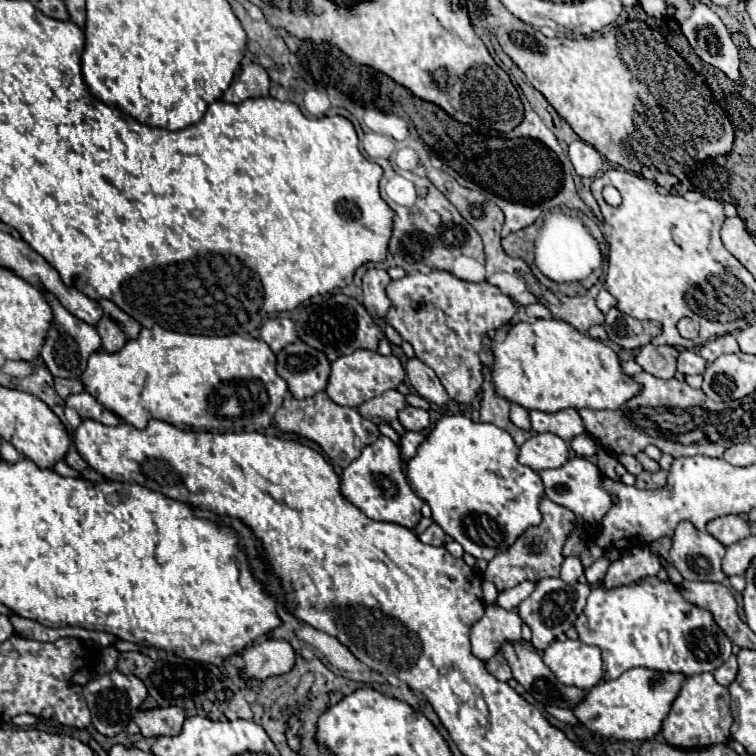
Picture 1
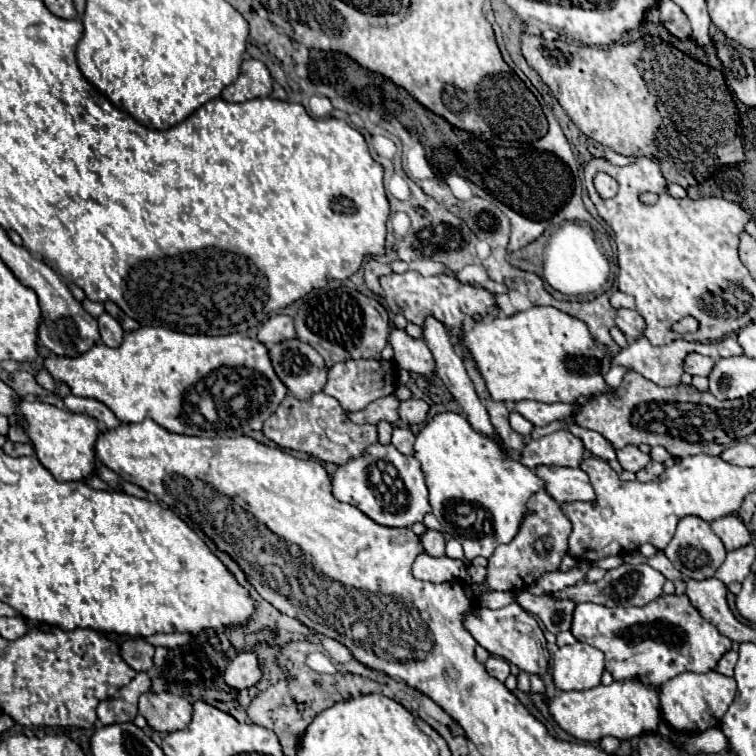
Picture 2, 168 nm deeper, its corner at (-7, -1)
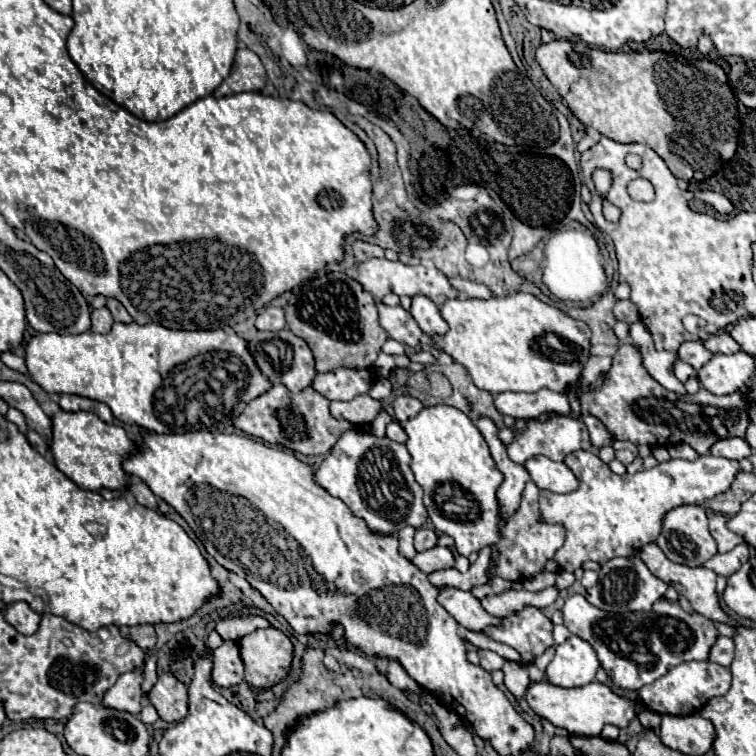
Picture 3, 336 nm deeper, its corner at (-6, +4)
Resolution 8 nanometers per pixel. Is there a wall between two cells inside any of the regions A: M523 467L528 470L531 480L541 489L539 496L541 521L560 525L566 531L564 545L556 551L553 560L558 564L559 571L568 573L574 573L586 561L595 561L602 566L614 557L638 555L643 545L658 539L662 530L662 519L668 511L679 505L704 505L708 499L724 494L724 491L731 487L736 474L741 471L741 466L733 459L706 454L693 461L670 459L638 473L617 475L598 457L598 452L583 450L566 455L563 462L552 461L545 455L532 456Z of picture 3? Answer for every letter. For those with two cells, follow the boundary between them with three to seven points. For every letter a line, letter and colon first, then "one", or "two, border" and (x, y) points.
A: two, border (563, 461), (578, 482), (576, 488), (562, 493), (547, 489), (541, 490)

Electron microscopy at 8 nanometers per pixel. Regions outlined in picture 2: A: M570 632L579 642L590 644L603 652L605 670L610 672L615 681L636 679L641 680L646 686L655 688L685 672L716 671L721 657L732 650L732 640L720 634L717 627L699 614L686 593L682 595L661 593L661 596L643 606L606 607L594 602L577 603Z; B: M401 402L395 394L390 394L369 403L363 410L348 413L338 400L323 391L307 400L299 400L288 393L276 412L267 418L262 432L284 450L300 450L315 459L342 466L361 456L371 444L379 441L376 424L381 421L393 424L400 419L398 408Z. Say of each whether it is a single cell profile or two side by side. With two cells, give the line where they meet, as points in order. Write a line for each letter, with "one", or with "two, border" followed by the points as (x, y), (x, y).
A: one
B: two, border (348, 413), (348, 417), (356, 423), (375, 425)

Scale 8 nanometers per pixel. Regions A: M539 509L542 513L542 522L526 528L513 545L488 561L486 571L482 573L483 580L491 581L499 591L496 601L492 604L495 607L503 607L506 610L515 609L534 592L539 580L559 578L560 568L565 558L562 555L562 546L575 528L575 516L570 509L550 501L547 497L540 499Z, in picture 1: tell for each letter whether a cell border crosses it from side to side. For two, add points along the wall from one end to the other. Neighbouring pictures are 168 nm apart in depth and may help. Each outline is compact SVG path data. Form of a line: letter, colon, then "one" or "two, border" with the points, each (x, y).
A: two, border (537, 581), (534, 579), (524, 580), (509, 589), (499, 592)

